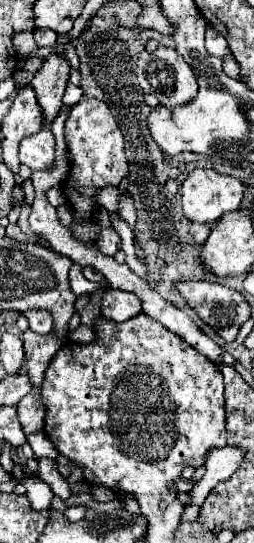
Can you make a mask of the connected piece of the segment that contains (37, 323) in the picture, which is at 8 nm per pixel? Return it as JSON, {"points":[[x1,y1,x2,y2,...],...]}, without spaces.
{"points":[[28,310,24,313,29,321,29,328,33,332,46,335,53,327,53,319,47,310]]}

